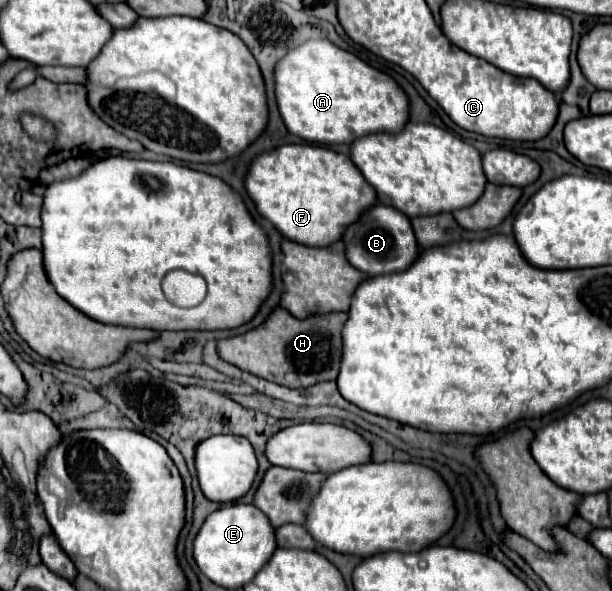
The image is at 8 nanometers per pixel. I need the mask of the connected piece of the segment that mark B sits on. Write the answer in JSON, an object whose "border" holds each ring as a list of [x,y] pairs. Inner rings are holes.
{"border":[[[376,205],[374,209],[368,209],[360,217],[360,221],[352,223],[344,233],[344,243],[348,261],[368,277],[404,271],[416,261],[420,253],[420,247],[416,245],[416,237],[412,233],[410,219],[394,207],[386,205]]]}

